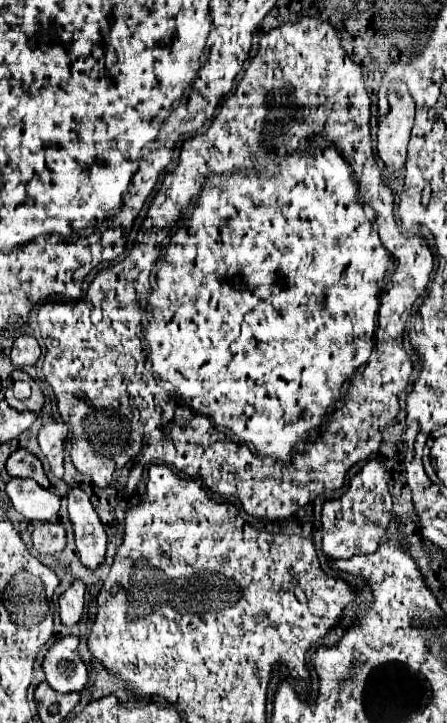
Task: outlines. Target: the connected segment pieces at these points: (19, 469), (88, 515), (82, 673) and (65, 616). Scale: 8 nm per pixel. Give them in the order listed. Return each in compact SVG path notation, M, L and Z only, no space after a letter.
M16 449L8 461L6 461L6 471L12 477L28 477L40 483L42 487L48 487L48 477L42 471L42 463L36 455L32 455L26 449Z
M70 487L68 491L68 517L74 527L80 561L86 567L96 569L104 561L106 531L90 503L90 497L80 487Z
M66 635L60 637L46 653L42 661L46 681L58 693L80 693L86 685L86 665L78 655L78 637Z
M74 579L72 585L60 595L58 613L64 625L72 627L74 623L80 621L82 609L84 609L84 593L86 593L86 585L80 579Z

